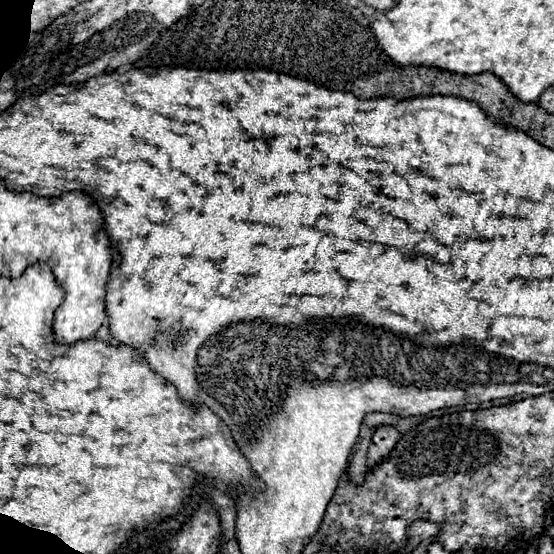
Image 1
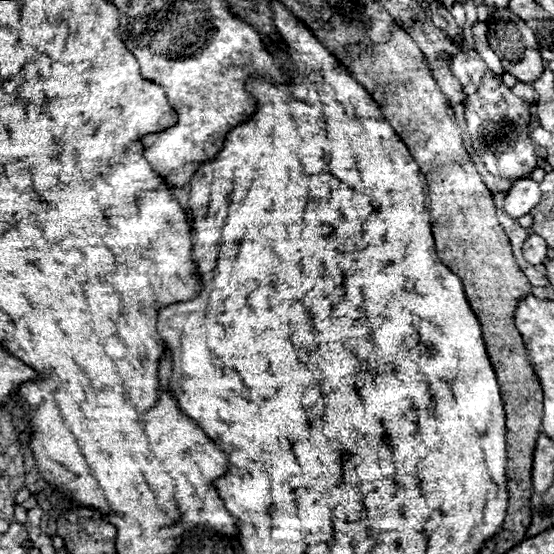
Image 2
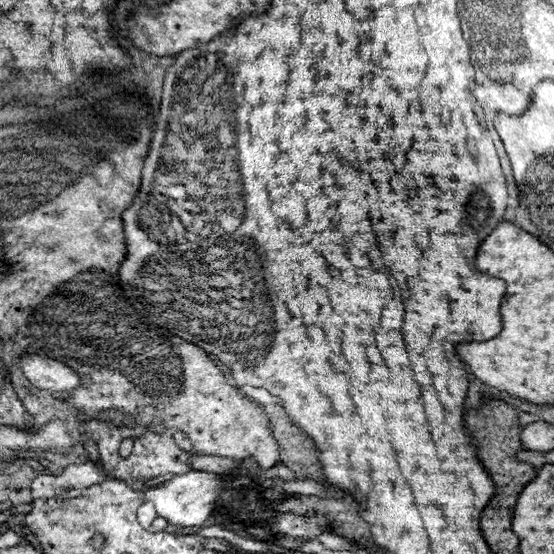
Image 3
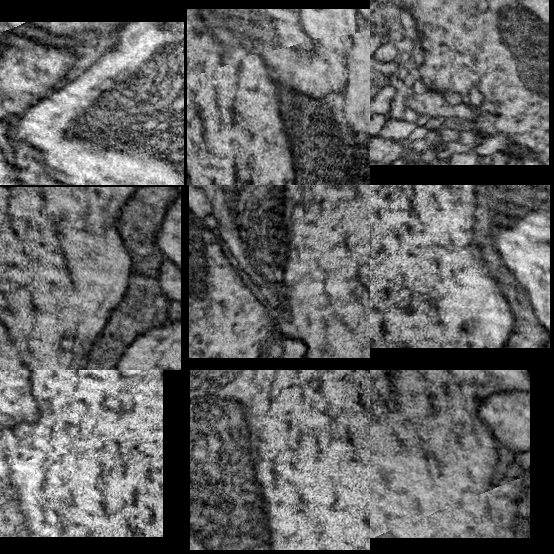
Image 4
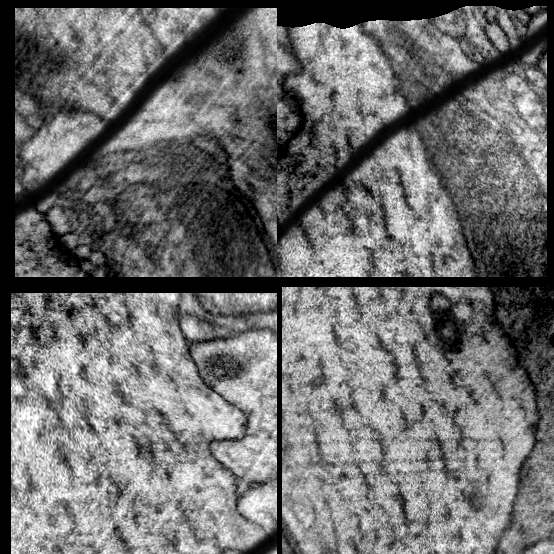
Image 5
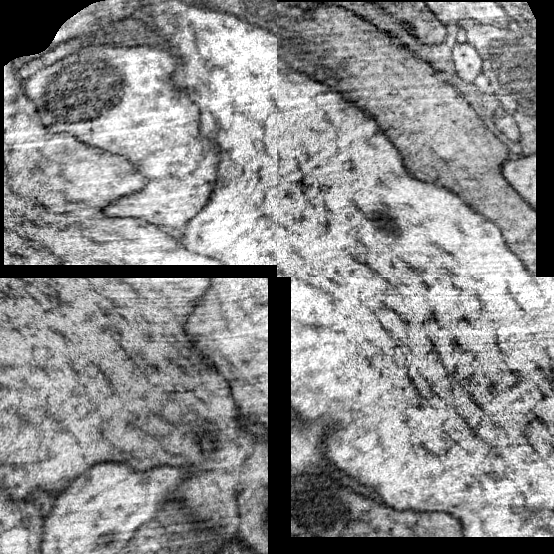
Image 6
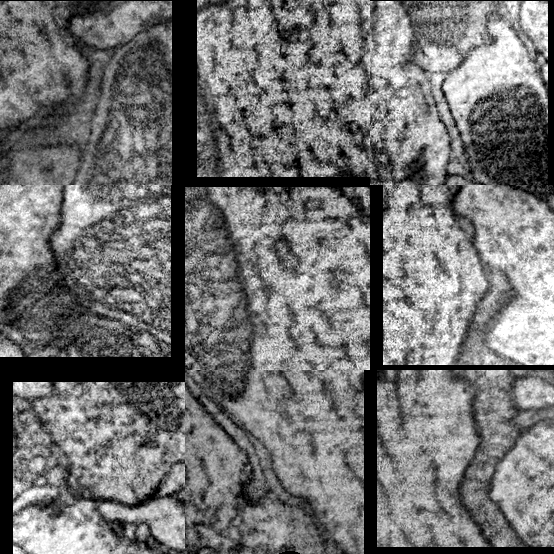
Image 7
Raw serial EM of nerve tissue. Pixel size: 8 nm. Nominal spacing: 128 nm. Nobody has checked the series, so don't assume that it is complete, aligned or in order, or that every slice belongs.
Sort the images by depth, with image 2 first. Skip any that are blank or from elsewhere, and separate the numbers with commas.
2, 6, 5, 1, 4, 7, 3

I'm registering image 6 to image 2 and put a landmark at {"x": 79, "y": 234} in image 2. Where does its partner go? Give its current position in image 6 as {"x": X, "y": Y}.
{"x": 120, "y": 315}

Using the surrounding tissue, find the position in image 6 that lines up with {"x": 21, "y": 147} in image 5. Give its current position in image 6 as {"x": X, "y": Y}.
{"x": 49, "y": 522}

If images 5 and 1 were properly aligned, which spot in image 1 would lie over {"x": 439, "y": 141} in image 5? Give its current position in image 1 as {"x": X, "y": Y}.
{"x": 211, "y": 58}

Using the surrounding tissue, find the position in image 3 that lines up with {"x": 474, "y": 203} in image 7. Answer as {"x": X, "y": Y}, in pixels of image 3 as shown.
{"x": 504, "y": 259}

